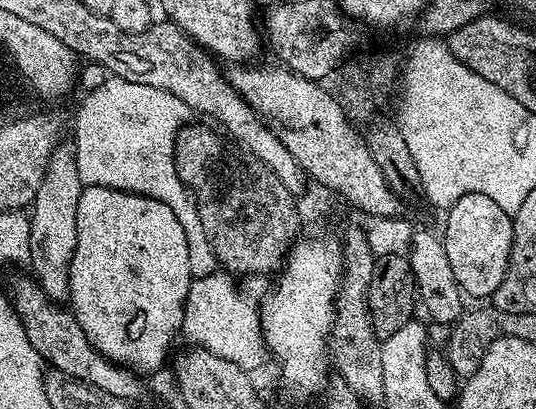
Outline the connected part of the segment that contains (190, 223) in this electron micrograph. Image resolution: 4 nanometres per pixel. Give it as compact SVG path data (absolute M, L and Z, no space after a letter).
M115 77L105 80L105 83L98 84L85 97L84 104L76 115L74 150L79 176L84 184L90 187L113 187L119 191L133 191L136 195L162 201L162 205L170 205L170 209L174 209L174 217L178 217L178 222L182 224L186 233L190 249L190 273L193 279L209 277L218 270L216 254L206 237L206 229L198 213L196 195L176 175L176 141L182 134L182 128L189 122L188 106L178 101L174 93L166 93L166 89L154 89L154 85L138 85L134 81Z

